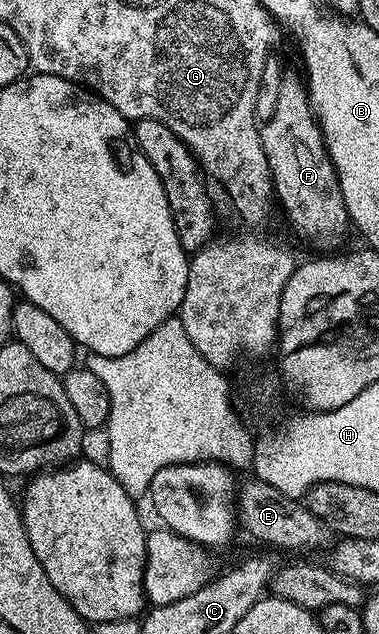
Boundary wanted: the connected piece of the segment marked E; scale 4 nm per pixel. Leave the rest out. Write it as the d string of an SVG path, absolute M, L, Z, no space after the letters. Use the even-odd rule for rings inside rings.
M250 479L238 486L237 489L237 521L243 529L255 541L264 541L267 545L276 545L279 549L319 549L326 543L329 538L328 530L323 528L322 523L313 516L294 497L286 497L281 491L277 491L275 487L269 487L269 483L258 479Z

